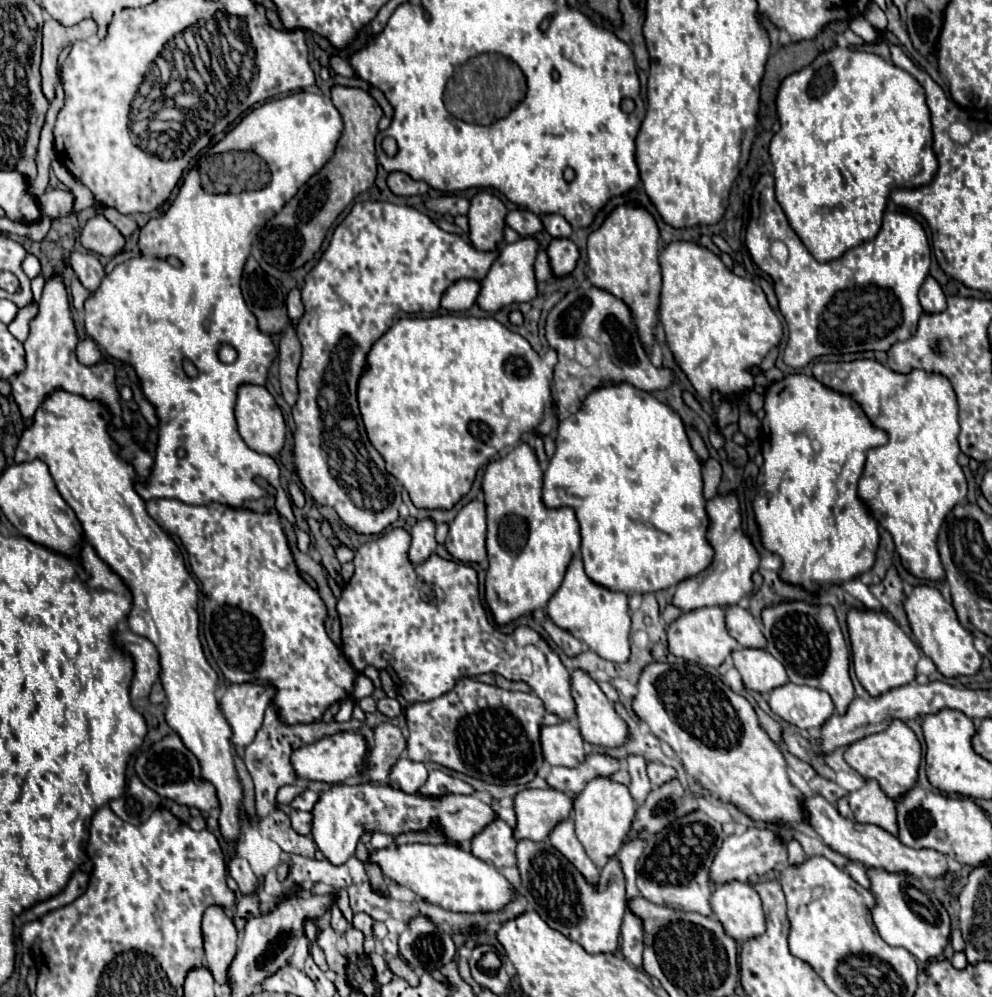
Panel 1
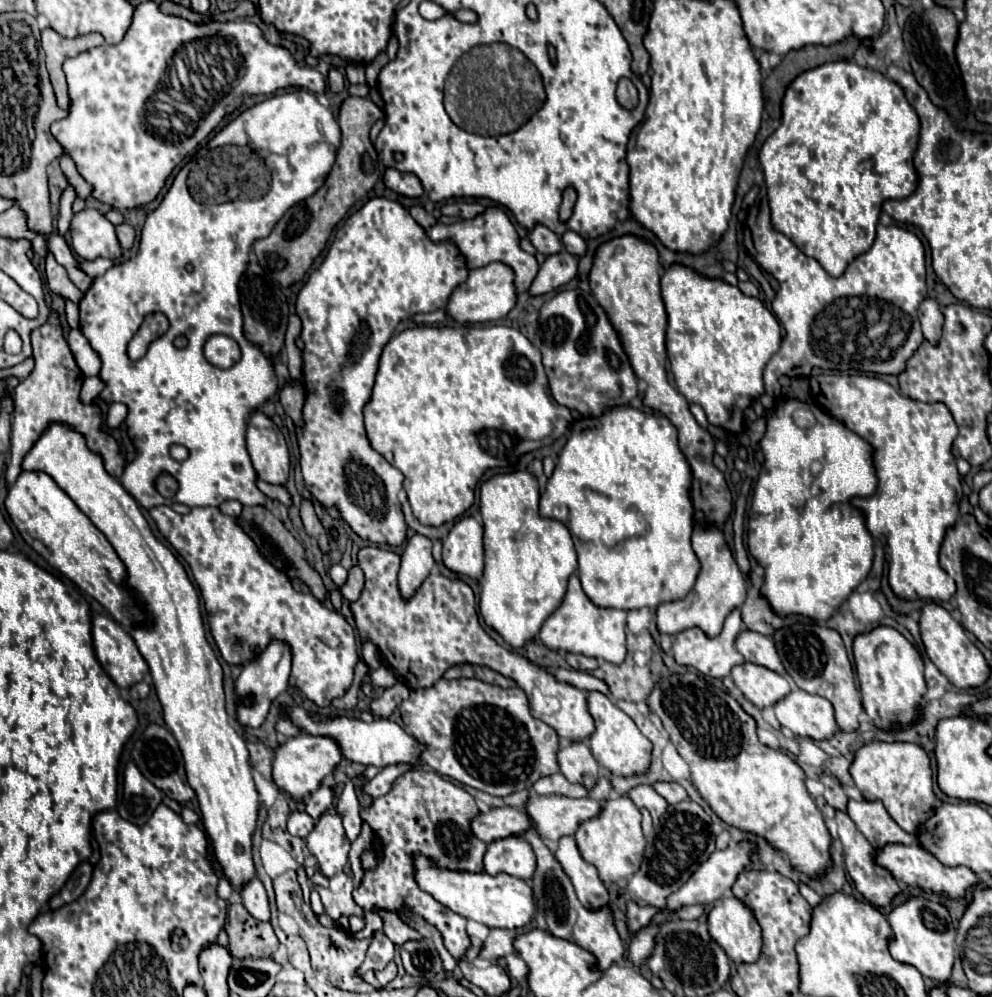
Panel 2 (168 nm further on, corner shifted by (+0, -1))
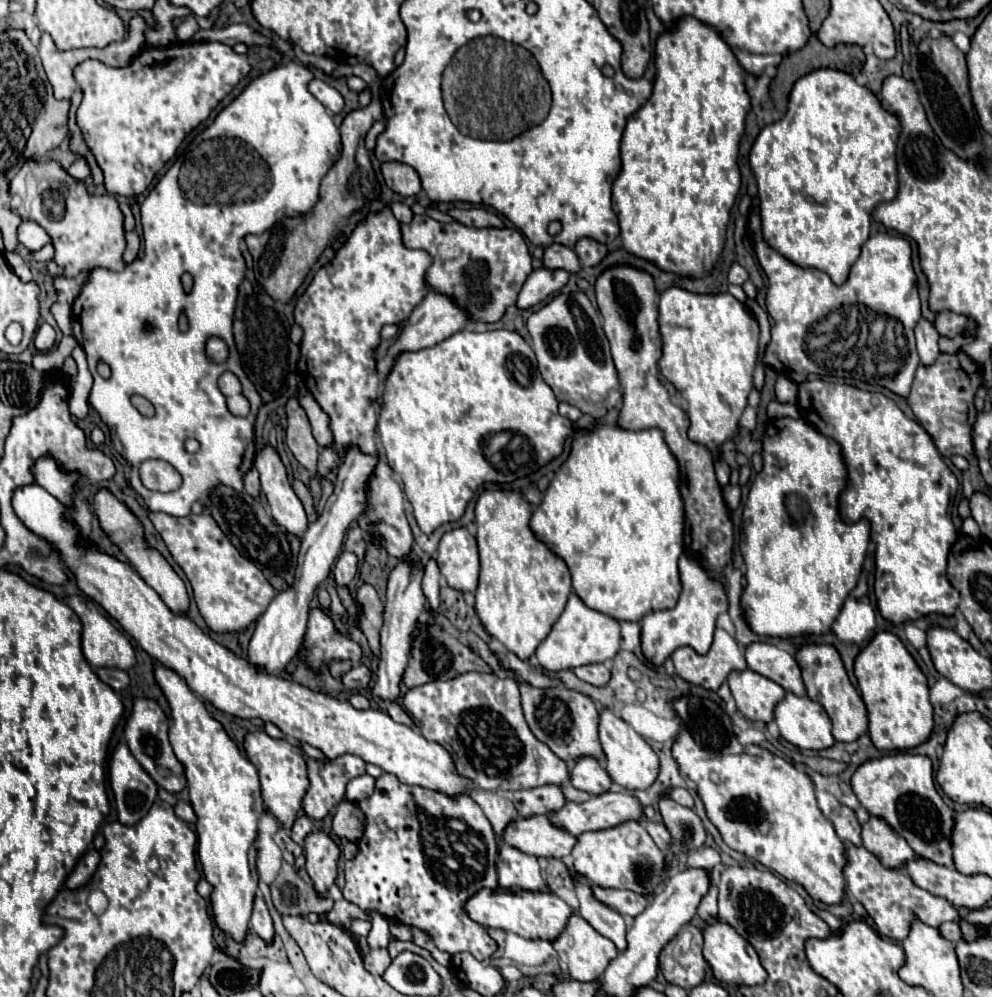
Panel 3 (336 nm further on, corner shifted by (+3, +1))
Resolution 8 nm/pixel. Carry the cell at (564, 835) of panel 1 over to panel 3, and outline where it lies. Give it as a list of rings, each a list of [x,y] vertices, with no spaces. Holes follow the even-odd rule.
[[[575,881],[575,887],[577,887],[577,897],[579,897],[579,903],[581,903],[581,909],[579,909],[579,915],[597,931],[601,933],[603,937],[611,939],[617,947],[617,951],[625,951],[627,949],[627,941],[625,941],[625,921],[623,917],[605,907],[603,903],[599,903],[597,899],[593,899],[591,895],[591,889],[589,885],[583,885],[579,881]]]

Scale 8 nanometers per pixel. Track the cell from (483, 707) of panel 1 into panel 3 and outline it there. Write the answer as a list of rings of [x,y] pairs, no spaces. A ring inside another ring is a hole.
[[[471,671],[457,675],[455,679],[449,681],[431,681],[409,689],[403,697],[403,707],[419,725],[421,735],[445,747],[453,755],[457,771],[461,771],[461,775],[465,775],[467,779],[473,779],[473,783],[477,783],[477,787],[483,791],[495,791],[495,789],[519,791],[549,783],[563,785],[565,781],[569,781],[567,765],[557,755],[553,755],[549,747],[539,743],[531,733],[531,729],[527,727],[527,721],[521,711],[519,685],[511,677],[499,679],[493,673]]]

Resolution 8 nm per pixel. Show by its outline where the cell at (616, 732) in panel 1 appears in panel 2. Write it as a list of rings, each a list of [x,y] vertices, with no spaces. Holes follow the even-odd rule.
[[[588,691],[588,711],[596,725],[594,733],[588,739],[590,751],[596,757],[596,761],[602,763],[614,775],[644,773],[650,763],[652,743],[640,733],[636,723],[622,709],[618,709],[606,695],[602,695],[598,691]]]

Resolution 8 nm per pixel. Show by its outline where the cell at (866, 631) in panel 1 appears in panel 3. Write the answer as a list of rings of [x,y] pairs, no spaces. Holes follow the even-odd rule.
[[[881,631],[855,659],[855,677],[869,713],[869,735],[879,751],[903,751],[925,743],[933,731],[927,679],[893,633]]]

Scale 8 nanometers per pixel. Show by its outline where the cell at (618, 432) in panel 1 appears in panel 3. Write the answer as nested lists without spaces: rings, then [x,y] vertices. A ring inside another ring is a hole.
[[[597,427],[593,433],[581,431],[573,441],[569,459],[535,509],[531,531],[565,561],[573,591],[589,609],[617,621],[639,621],[651,611],[673,609],[681,591],[677,561],[683,553],[683,501],[679,493],[679,467],[661,431],[625,431],[619,427]]]

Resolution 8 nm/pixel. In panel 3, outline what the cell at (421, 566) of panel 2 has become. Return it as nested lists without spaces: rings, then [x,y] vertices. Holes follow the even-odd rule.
[[[401,561],[389,575],[387,583],[387,599],[385,599],[385,613],[383,613],[383,629],[381,629],[381,655],[379,655],[379,667],[377,667],[377,681],[371,689],[373,697],[393,703],[401,695],[401,679],[407,667],[409,659],[409,647],[411,647],[411,633],[417,617],[423,613],[425,595],[421,591],[421,579],[423,571],[417,565],[411,565],[409,561]]]

